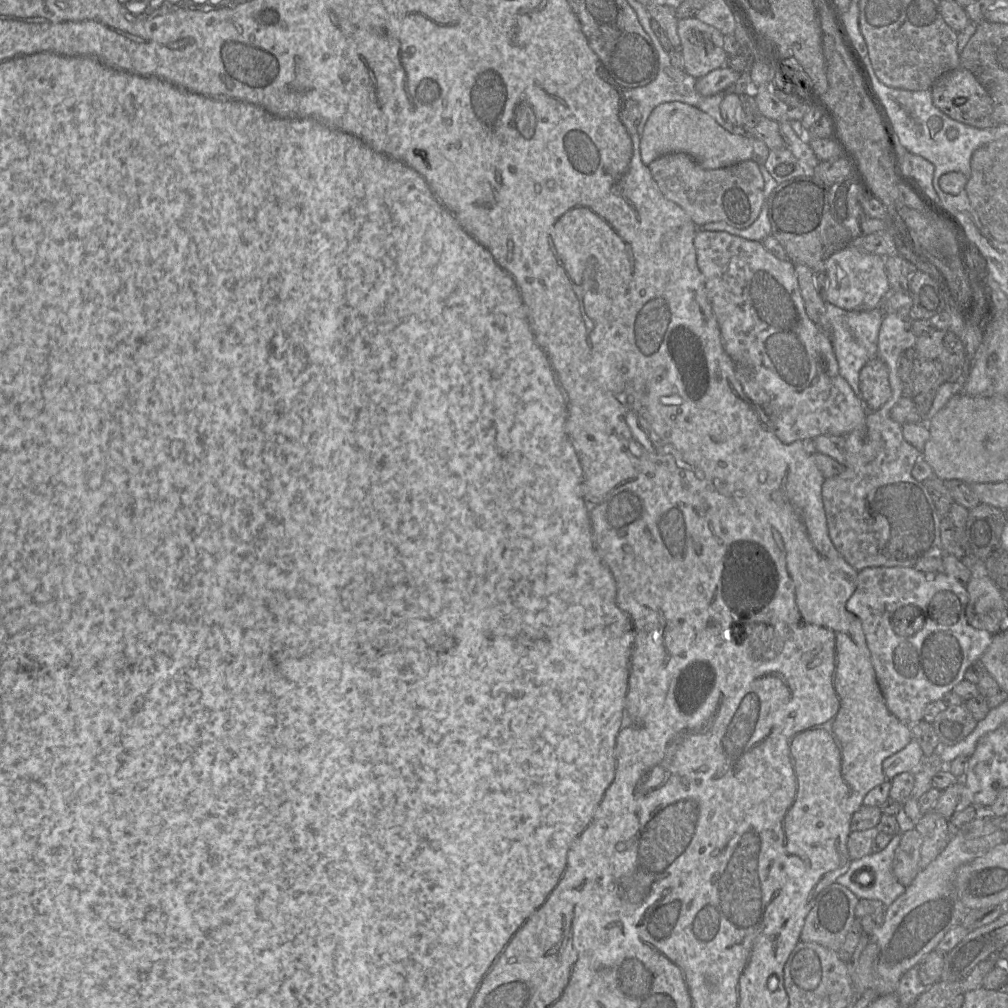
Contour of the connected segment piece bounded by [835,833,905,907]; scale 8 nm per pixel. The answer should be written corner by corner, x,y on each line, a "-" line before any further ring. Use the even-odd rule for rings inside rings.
902,833
892,837
888,845
879,853
871,853
860,859
852,860
846,873
835,882
848,888
856,897
881,901
884,906
891,905
905,892
905,887
893,874
893,858
902,838
-
864,869
864,878
870,876
869,886
862,886
852,880
852,876

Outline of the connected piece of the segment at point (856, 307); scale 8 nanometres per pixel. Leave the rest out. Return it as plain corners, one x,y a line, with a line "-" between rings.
853,245
832,254
825,262
828,275
825,302
847,311
866,311
879,307
882,298
890,289
885,271
885,258
863,252

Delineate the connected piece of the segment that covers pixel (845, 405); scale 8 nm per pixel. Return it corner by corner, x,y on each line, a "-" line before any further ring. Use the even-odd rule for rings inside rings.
698,229
694,246
723,345
735,365
735,376
745,394
765,412
777,438
790,444
820,435
846,436
862,427
867,416
866,406
840,375
830,334
808,317
793,262
776,258
762,242
724,231

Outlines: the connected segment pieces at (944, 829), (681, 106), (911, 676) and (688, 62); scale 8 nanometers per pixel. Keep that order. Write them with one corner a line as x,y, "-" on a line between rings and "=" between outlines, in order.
934,810
923,814
915,824
922,835
920,870
927,867
949,843
948,820
=
666,102
650,114
640,138
640,157
646,165
669,153
685,153
705,169
717,169
750,160
752,137
736,135
722,128
710,115
683,102
=
870,567
858,571
857,586
846,603
846,610
857,616
861,621
862,630
876,674
876,680
886,706
902,723
911,726
923,720
925,707
933,701
941,700
946,693
952,691
958,683
964,680
964,674
968,667
978,661
990,645
993,634
986,630
975,629
967,622
965,610
968,601
969,595
966,586
945,572
924,573
916,570
914,567
=
695,17
679,19
678,35
684,70
694,78
701,78
726,64
723,35
719,30

